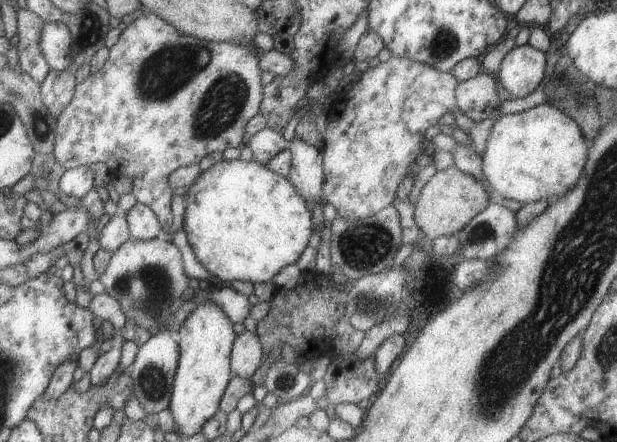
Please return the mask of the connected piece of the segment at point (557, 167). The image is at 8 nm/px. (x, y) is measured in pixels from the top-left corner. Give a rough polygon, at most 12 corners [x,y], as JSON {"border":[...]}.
{"border":[[549,102],[494,121],[482,173],[501,198],[562,199],[587,146]]}

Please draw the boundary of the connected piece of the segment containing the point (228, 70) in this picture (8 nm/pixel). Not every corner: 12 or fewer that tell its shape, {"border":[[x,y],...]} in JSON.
{"border":[[142,10],[56,118],[167,234],[167,176],[244,144],[250,45]]}

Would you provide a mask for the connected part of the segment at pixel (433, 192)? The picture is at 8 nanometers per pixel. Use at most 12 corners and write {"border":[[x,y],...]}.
{"border":[[454,164],[423,184],[414,221],[431,241],[455,235],[490,202]]}

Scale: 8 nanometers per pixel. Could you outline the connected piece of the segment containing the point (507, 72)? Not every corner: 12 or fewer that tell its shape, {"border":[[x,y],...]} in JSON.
{"border":[[515,46],[500,62],[500,88],[519,98],[543,78],[545,52]]}

